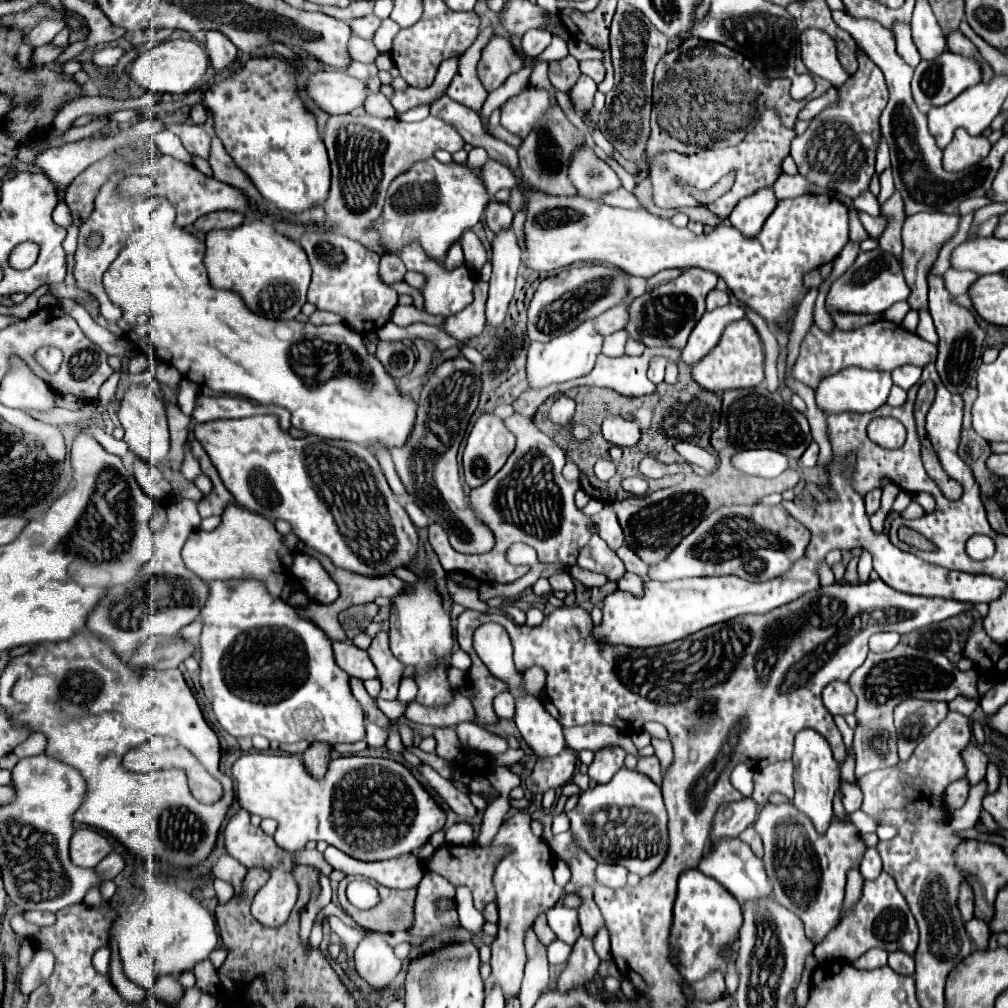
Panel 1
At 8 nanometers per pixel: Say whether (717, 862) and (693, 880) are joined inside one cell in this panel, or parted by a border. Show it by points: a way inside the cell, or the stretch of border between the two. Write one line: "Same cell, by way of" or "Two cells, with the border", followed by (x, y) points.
Two cells, with the border (698, 869), (706, 874), (706, 876), (720, 882), (741, 905)

